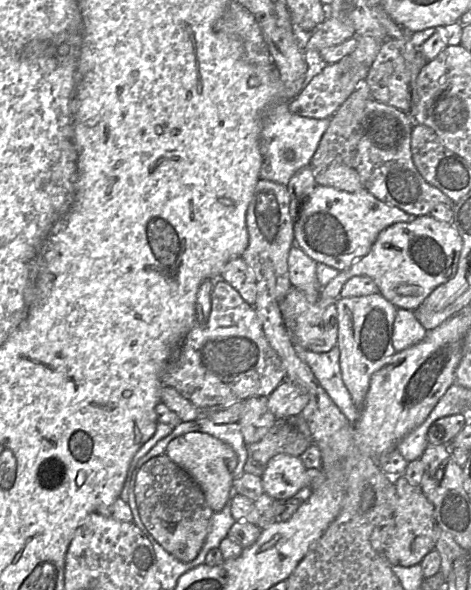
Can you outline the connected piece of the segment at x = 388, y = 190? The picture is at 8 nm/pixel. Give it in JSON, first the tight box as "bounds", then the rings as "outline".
{"bounds":[357,99,454,216],"outline":[[[370,99],[360,122],[357,171],[363,187],[377,199],[413,216],[425,216],[437,204],[454,202],[428,184],[416,169],[411,154],[411,132],[415,122],[409,112]]]}

